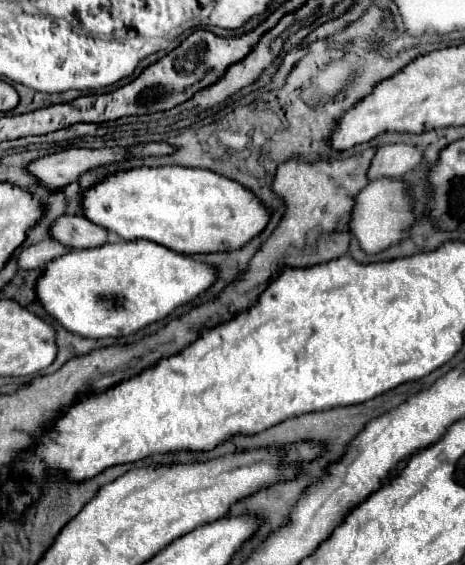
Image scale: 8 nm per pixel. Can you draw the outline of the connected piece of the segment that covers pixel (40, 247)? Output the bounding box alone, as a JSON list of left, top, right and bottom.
[17,238,69,270]

